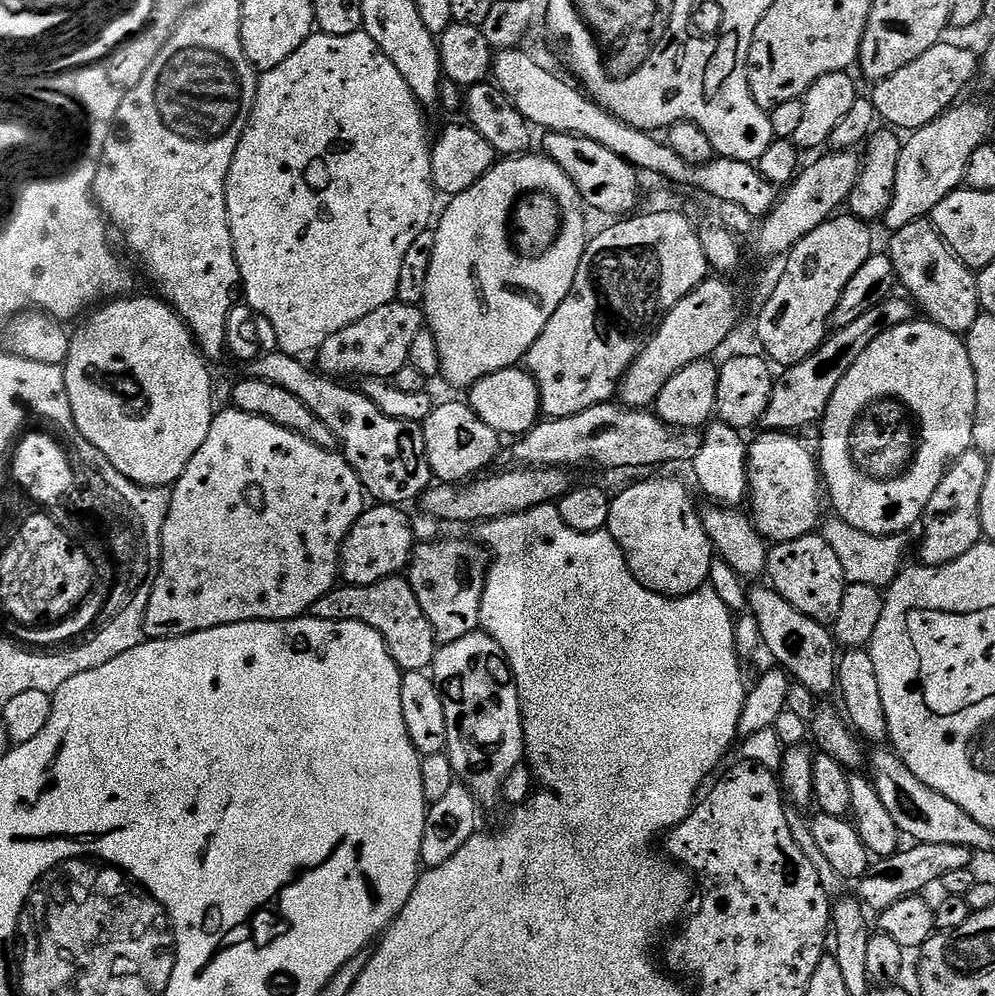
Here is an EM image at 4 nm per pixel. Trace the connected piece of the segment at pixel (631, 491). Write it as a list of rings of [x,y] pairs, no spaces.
[[[660,476],[657,480],[644,480],[641,484],[632,484],[611,497],[607,532],[618,542],[634,578],[642,582],[651,592],[663,596],[689,596],[709,583],[708,575],[712,572],[714,549],[712,540],[706,534],[701,509],[696,509],[688,488],[680,480],[671,480]]]

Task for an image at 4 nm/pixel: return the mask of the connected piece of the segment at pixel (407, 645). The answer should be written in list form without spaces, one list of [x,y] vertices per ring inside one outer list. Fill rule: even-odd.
[[[399,575],[388,576],[384,580],[379,580],[366,586],[337,586],[328,593],[327,596],[318,598],[314,602],[311,615],[320,620],[357,620],[382,634],[394,662],[404,672],[422,672],[431,669],[432,659],[436,657],[438,651],[438,641],[426,614],[422,614],[422,606],[418,606],[418,598],[414,598],[414,590],[408,584],[407,579]]]

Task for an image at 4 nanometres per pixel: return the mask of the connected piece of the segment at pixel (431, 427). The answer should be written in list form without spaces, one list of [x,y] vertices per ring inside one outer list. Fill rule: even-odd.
[[[456,400],[450,401],[449,404],[437,403],[425,418],[422,427],[424,449],[432,475],[437,481],[451,485],[483,473],[483,468],[495,458],[496,451],[500,448],[500,440],[502,441],[501,433],[486,426],[486,422],[478,418],[471,404],[459,404]]]

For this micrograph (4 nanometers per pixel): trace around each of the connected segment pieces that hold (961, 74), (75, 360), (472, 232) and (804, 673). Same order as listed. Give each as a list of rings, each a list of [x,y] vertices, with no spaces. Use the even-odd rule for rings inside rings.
[[[941,42],[926,50],[926,54],[918,54],[910,66],[902,66],[890,78],[875,81],[871,85],[870,99],[877,117],[885,125],[893,129],[905,128],[905,133],[911,134],[917,128],[934,122],[945,110],[957,103],[964,84],[978,76],[978,56],[968,48],[959,48],[956,44]]]
[[[132,294],[127,298],[112,298],[101,303],[87,317],[89,320],[76,333],[74,331],[71,333],[72,345],[68,351],[68,358],[62,365],[65,374],[65,392],[69,395],[70,408],[73,410],[74,422],[77,424],[80,436],[96,446],[110,460],[117,477],[125,476],[126,479],[133,480],[134,483],[140,484],[139,486],[144,488],[172,486],[175,485],[176,479],[184,473],[190,458],[194,458],[194,454],[200,449],[202,442],[206,442],[206,434],[210,434],[214,415],[212,403],[214,376],[213,373],[208,373],[209,361],[204,353],[196,347],[196,342],[192,339],[188,327],[184,325],[182,317],[170,305],[164,303],[163,299],[157,298],[155,295],[152,295],[153,297],[136,295]]]
[[[543,154],[532,155],[510,156],[493,164],[491,170],[477,184],[470,186],[470,190],[451,197],[447,201],[448,209],[445,210],[440,225],[435,225],[434,228],[436,241],[432,251],[430,270],[426,274],[422,311],[426,331],[434,338],[438,346],[440,376],[448,379],[456,388],[471,389],[472,385],[498,370],[517,367],[527,357],[530,346],[538,342],[542,330],[546,330],[546,322],[550,322],[554,310],[558,310],[566,294],[570,294],[574,286],[574,278],[578,274],[578,266],[586,243],[586,235],[584,236],[586,205],[577,197],[574,182],[570,182],[568,175],[552,159]]]
[[[771,586],[752,588],[748,592],[747,611],[757,620],[761,630],[763,647],[773,656],[775,663],[788,673],[795,683],[804,684],[806,690],[818,698],[824,698],[827,692],[835,693],[836,665],[838,663],[838,645],[833,633],[825,625],[806,618],[802,610],[794,610],[786,598],[777,594]]]

